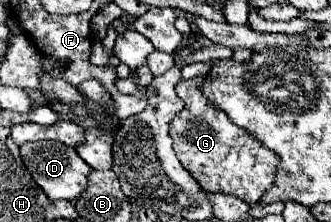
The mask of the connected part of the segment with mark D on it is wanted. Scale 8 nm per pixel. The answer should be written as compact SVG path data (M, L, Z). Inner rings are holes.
M39 141L39 143L21 145L19 149L21 149L21 159L23 159L27 171L31 173L35 183L47 193L49 199L73 201L75 195L79 195L83 191L83 187L87 185L87 173L91 169L87 167L87 163L83 163L83 159L77 155L77 151L73 147L67 147L63 143Z

